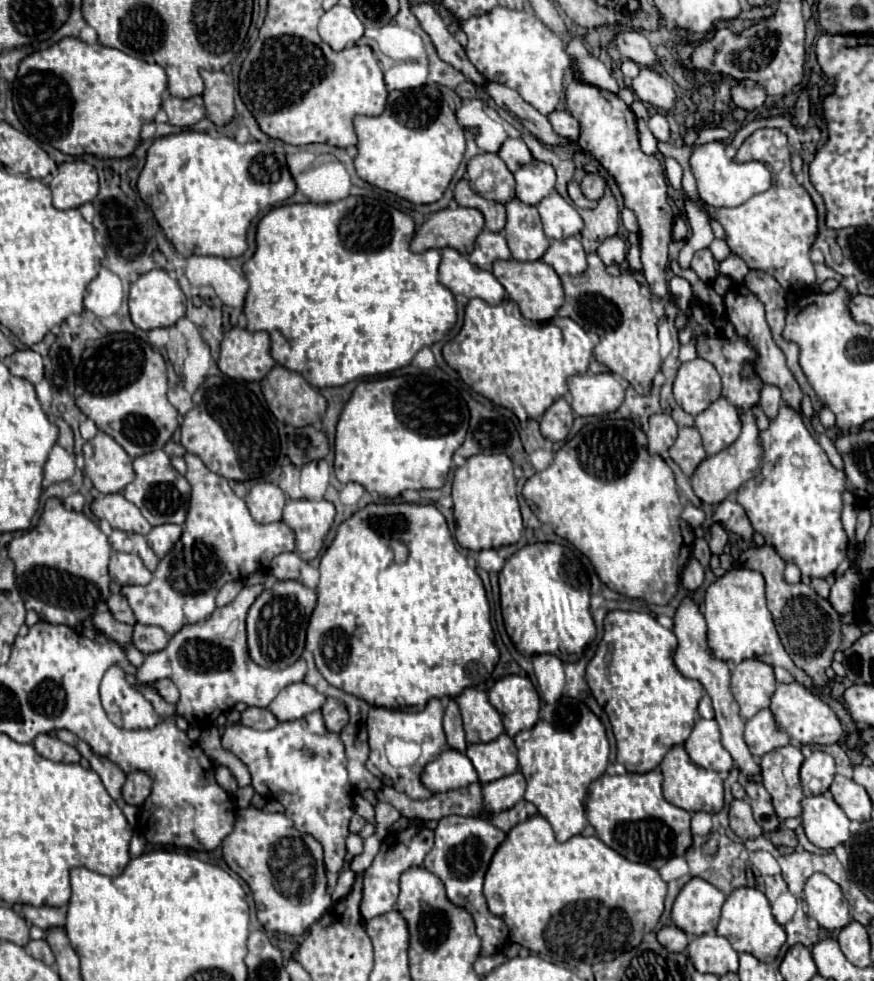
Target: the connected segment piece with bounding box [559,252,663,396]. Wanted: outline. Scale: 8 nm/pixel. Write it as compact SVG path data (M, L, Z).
M591 252L587 254L589 268L577 276L563 276L565 302L559 308L561 316L571 318L587 332L599 336L599 344L593 354L597 362L605 364L613 374L625 378L641 396L651 390L651 380L661 368L659 340L657 340L657 316L653 312L651 300L641 296L641 286L633 274L623 272L619 276L609 276L601 258Z

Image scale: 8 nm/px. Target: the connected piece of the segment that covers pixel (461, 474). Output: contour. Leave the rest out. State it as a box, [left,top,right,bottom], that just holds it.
[451,454,523,552]

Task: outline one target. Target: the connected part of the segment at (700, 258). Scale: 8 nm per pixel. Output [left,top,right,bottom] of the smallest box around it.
[691,248,717,284]

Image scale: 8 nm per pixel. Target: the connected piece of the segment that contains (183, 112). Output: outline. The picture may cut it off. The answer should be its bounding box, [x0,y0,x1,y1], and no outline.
[161,92,205,128]

